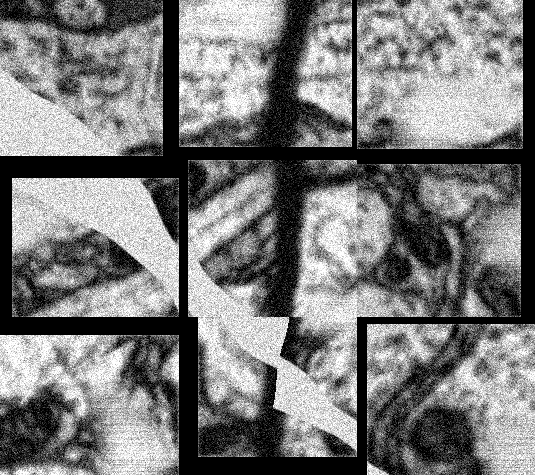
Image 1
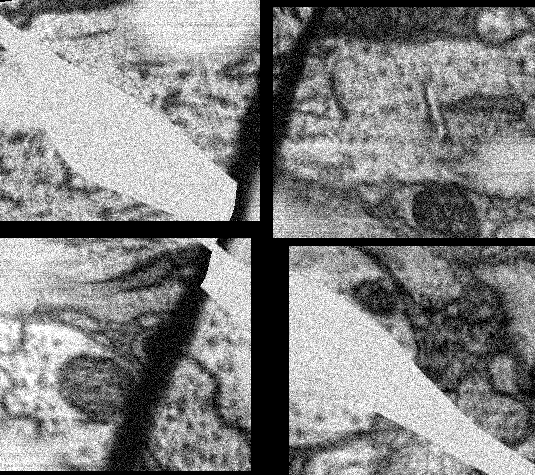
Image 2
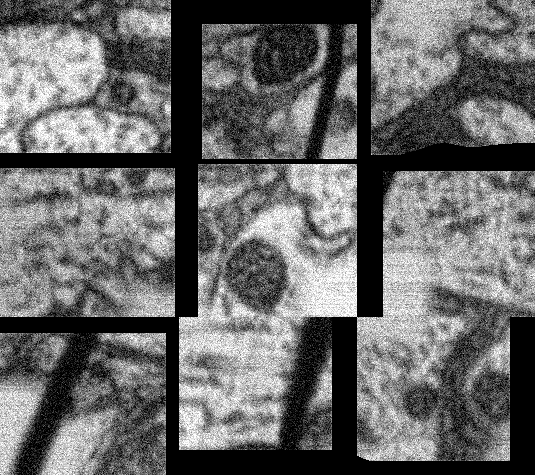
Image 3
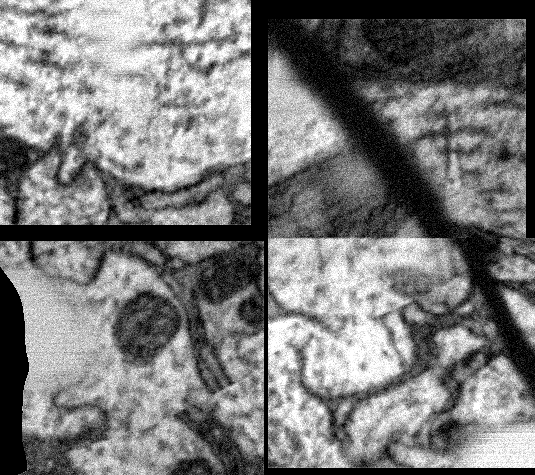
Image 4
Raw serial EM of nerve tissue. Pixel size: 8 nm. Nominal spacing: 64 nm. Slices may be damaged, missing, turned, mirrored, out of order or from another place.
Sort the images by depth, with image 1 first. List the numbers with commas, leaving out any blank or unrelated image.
1, 4, 2, 3

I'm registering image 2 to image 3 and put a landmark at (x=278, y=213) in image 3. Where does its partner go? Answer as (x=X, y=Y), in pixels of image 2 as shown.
(x=53, y=328)

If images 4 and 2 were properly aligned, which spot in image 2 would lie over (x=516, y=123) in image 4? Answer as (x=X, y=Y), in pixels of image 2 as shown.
(x=485, y=76)

